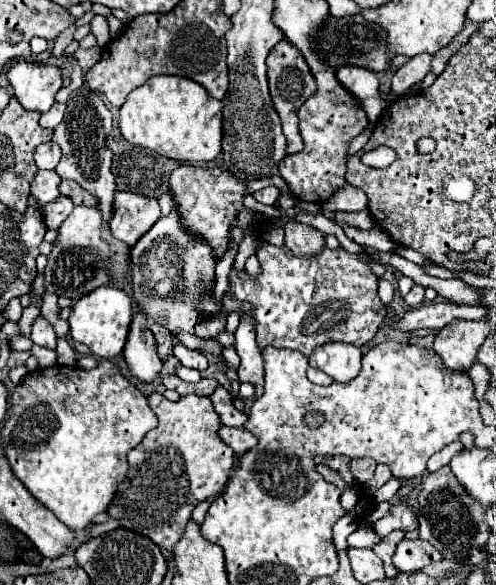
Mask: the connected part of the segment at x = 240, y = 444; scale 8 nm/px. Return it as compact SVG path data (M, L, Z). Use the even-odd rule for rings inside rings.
M221 426L219 436L235 452L237 458L241 458L247 450L251 450L251 446L255 446L255 436L251 436L251 432L247 432L245 428Z

